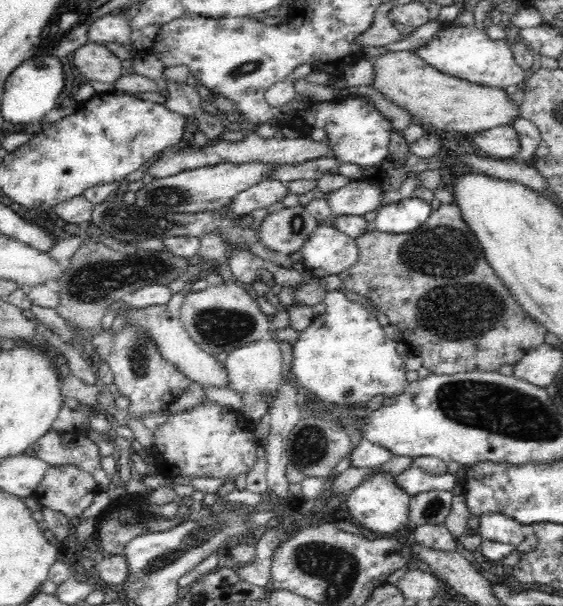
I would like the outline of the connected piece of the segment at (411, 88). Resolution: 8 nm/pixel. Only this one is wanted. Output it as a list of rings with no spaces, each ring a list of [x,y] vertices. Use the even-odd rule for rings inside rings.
[[[388,51],[378,56],[363,55],[374,67],[374,91],[407,110],[414,122],[431,130],[458,130],[465,134],[510,125],[518,108],[510,102],[502,87],[486,87],[436,70],[413,51]]]

